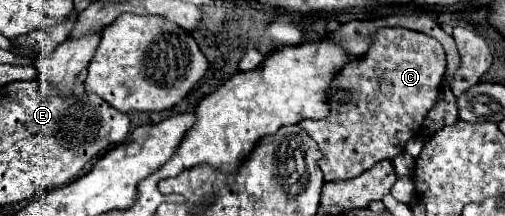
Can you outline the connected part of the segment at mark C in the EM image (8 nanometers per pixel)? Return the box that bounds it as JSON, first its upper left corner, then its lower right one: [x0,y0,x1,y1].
[298,28,446,182]

